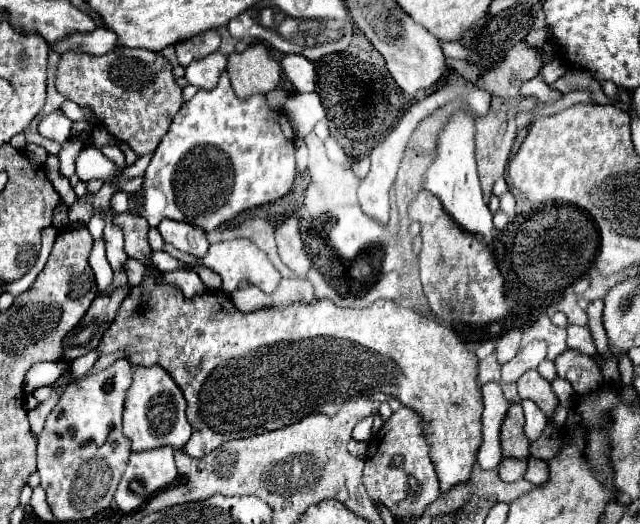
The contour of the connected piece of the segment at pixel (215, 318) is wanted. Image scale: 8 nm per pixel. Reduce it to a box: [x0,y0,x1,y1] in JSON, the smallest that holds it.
[96,212,482,492]

